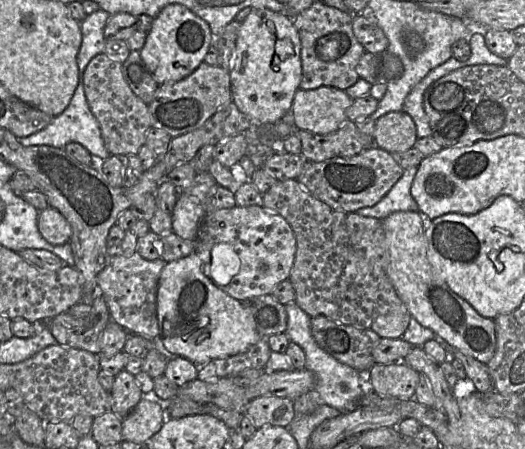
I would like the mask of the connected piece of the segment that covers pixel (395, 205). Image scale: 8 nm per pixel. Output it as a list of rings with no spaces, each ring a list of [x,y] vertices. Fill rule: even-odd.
[[[418,167],[405,169],[402,177],[378,203],[361,208],[356,213],[383,220],[397,211],[419,212],[419,207],[411,195],[411,186],[417,171]]]

